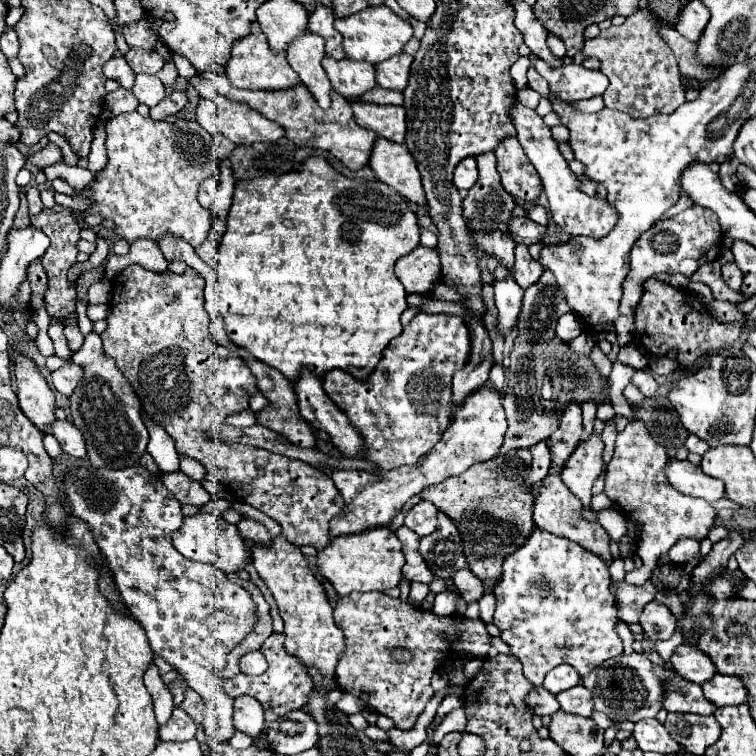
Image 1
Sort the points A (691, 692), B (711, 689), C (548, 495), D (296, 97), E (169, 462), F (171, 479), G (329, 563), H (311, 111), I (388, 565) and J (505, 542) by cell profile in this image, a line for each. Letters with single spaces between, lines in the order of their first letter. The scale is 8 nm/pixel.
A
B
C
D H
E
F
G I
J

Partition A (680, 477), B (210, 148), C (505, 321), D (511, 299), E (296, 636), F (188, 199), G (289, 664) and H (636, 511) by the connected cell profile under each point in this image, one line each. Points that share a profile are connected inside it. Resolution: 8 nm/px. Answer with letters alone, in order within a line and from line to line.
A
B F
C D
E
G
H

